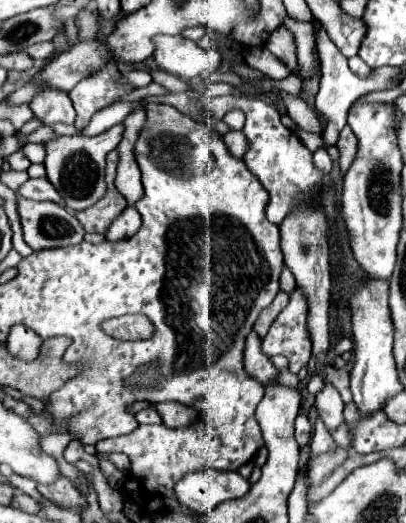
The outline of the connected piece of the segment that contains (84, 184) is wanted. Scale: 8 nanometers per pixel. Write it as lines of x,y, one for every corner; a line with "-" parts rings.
116,124
108,128
106,132
98,136
58,136
50,126
42,126
36,132
28,134
30,142
46,142
46,174
48,180
54,184
54,188
60,192
60,196
66,200
66,208
72,210
84,210
90,208
102,194
106,192
104,182
104,166
106,166
106,154
118,146
122,140
122,124

